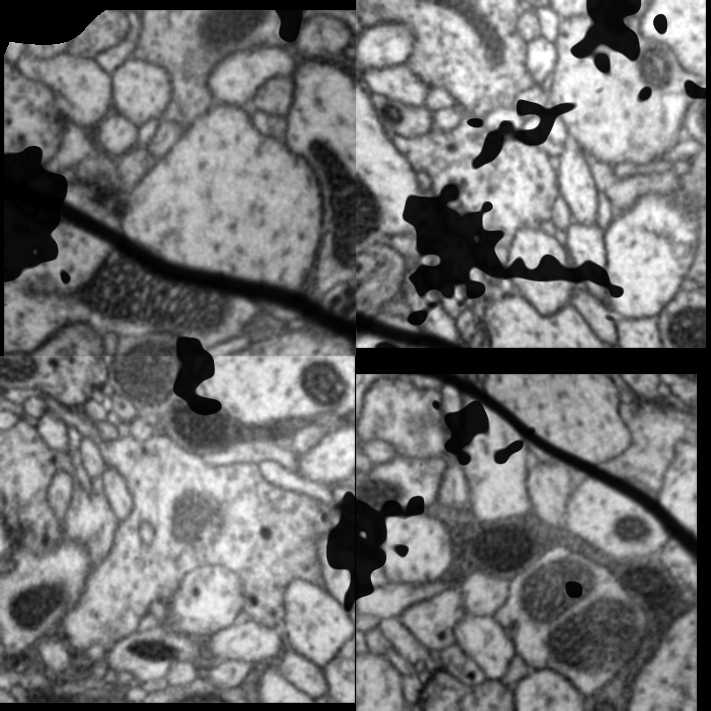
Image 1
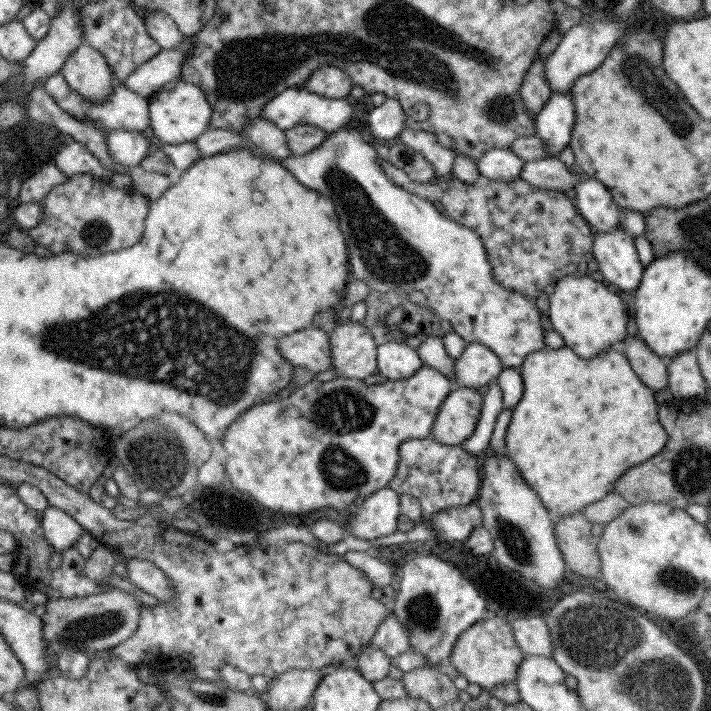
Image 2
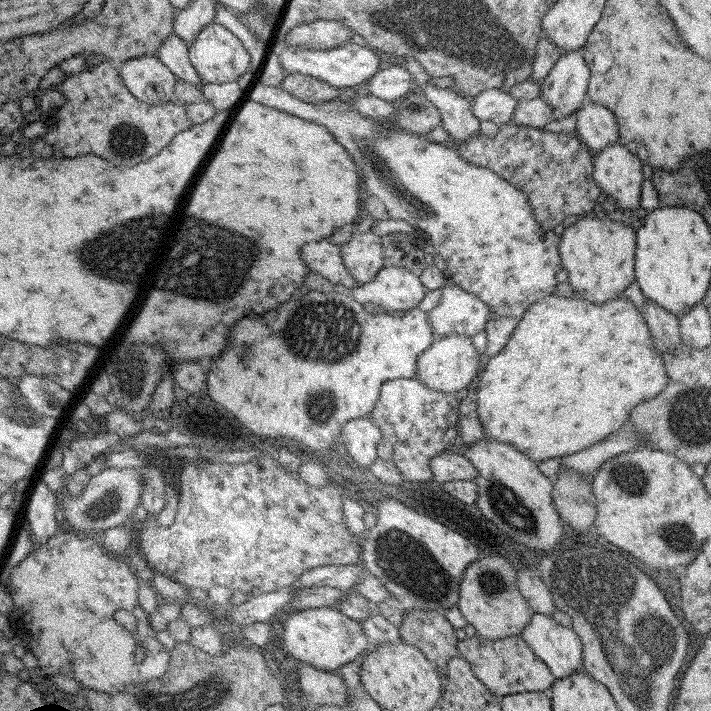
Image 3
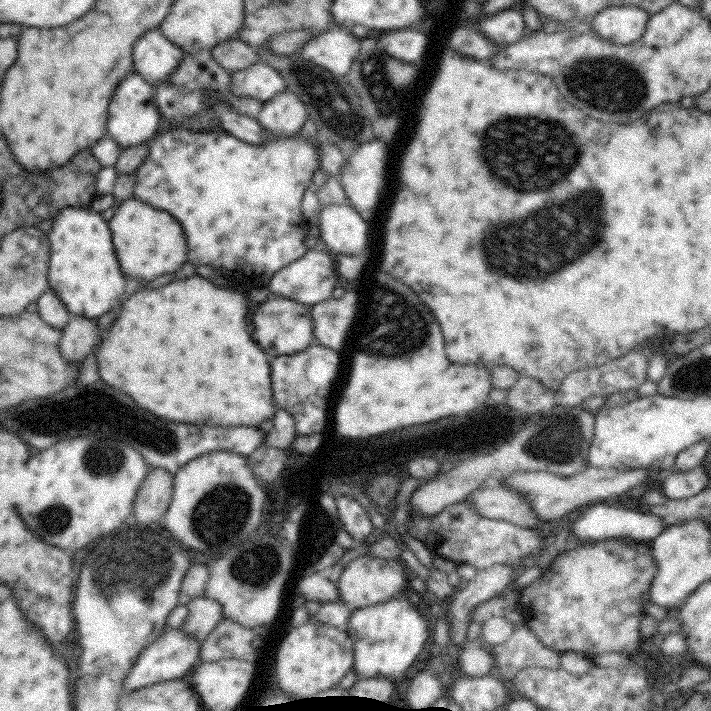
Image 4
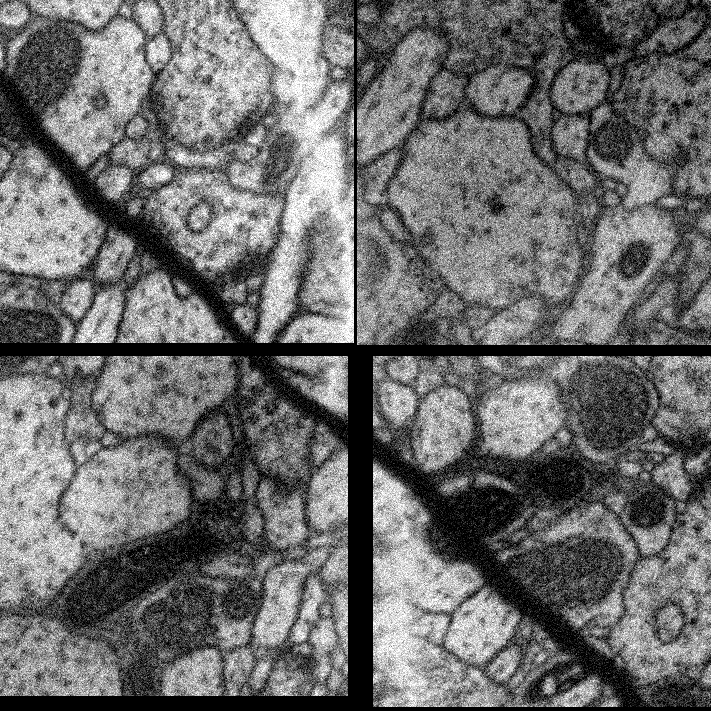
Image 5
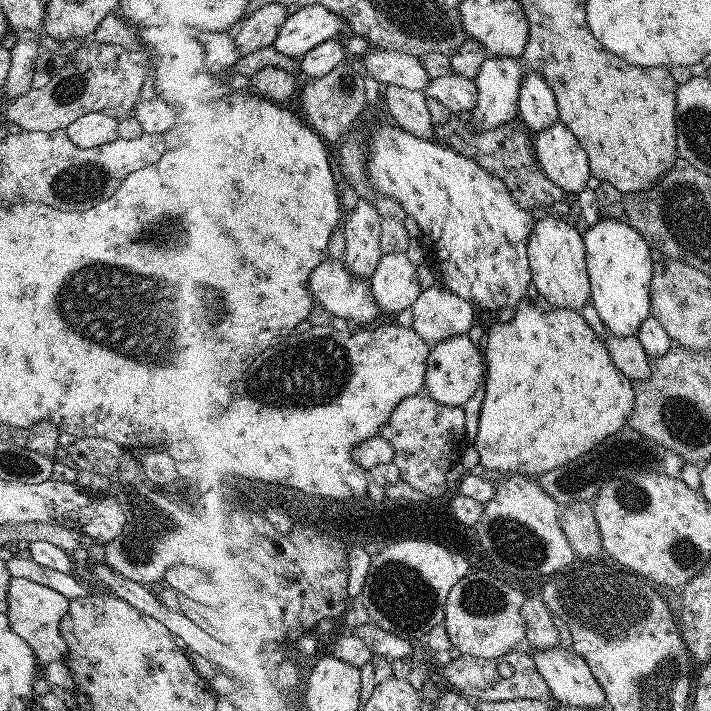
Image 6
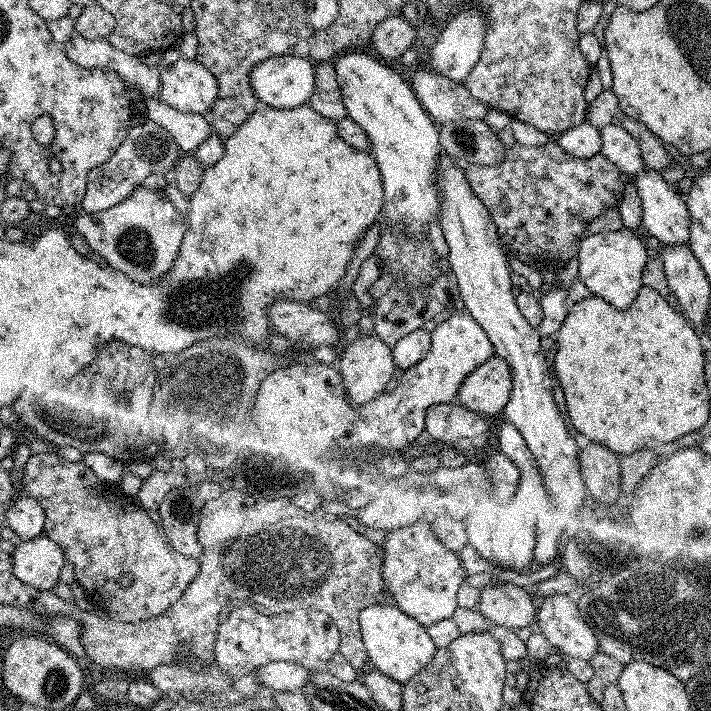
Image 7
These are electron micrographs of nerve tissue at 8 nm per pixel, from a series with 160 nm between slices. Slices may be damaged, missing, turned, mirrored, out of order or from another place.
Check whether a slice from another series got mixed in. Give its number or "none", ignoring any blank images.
none

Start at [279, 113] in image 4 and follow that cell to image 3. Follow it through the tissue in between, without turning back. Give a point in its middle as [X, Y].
[457, 112]

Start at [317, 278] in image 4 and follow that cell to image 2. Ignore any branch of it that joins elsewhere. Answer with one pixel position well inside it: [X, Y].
[477, 367]

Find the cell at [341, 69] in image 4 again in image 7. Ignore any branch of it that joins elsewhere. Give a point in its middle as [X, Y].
[585, 141]

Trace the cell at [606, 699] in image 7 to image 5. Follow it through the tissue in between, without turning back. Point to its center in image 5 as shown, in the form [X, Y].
[238, 663]

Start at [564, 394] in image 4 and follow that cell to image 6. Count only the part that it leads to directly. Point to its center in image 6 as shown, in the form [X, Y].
[101, 457]

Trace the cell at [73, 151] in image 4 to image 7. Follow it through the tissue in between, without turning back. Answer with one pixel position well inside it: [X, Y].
[675, 69]

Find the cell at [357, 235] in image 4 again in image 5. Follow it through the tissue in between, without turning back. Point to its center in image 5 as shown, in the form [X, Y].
[399, 404]

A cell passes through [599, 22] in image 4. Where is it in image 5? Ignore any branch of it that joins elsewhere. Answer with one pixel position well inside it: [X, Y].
[569, 134]

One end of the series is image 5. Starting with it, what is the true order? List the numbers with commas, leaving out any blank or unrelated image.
5, 7, 1, 2, 3, 6, 4

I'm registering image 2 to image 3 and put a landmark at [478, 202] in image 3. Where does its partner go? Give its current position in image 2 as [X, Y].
[469, 257]

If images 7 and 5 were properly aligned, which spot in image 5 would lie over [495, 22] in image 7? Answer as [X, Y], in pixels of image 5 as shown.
[259, 33]

